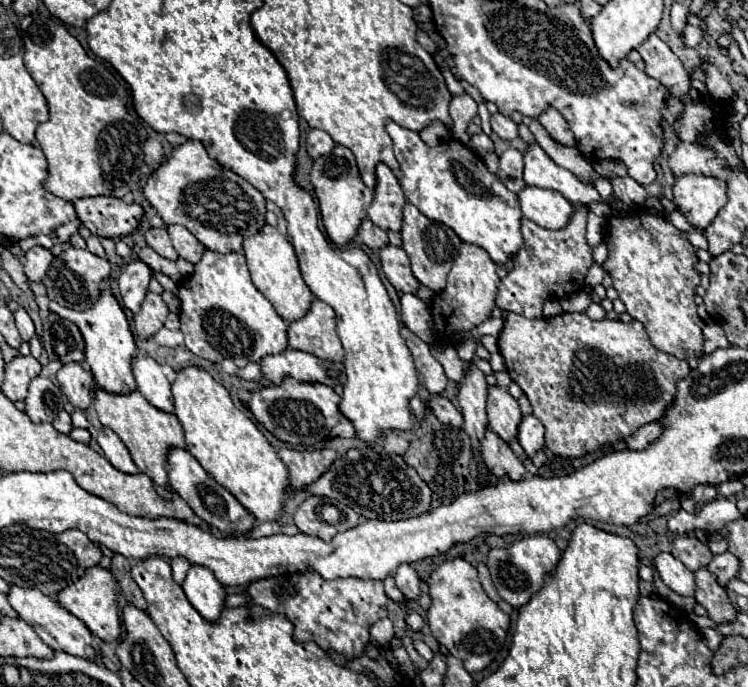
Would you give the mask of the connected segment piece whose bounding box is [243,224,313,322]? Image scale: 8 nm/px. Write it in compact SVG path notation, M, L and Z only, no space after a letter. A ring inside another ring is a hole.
M265 224L257 234L245 238L243 252L247 258L247 266L249 266L255 288L273 304L275 312L285 322L293 322L293 320L299 320L301 316L305 316L311 306L313 296L311 296L311 290L307 288L307 284L303 282L303 276L301 276L299 264L297 264L297 256L295 256L293 246L289 244L289 240L277 228Z

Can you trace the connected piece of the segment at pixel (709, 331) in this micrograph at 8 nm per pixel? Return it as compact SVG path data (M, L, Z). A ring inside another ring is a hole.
M715 322L705 324L703 336L705 336L705 346L703 346L703 352L705 352L705 354L715 352L717 348L727 348L727 346L731 346L729 340L725 338L725 332L723 332L721 326L715 324Z

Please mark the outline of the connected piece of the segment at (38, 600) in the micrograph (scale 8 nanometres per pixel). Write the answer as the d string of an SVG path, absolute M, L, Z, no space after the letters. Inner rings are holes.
M9 586L9 592L7 592L7 600L9 604L13 606L13 610L25 620L29 622L29 626L39 634L39 638L53 650L63 650L67 654L73 654L73 656L81 656L81 658L87 658L85 656L85 646L93 642L93 634L87 630L87 626L75 618L71 612L67 612L61 604L57 604L57 600L53 600L51 596L45 596L41 594L39 590L33 590L33 588L21 588L21 586Z

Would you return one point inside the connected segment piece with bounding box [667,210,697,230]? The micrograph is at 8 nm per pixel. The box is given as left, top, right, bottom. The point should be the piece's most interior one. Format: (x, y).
(676, 218)

